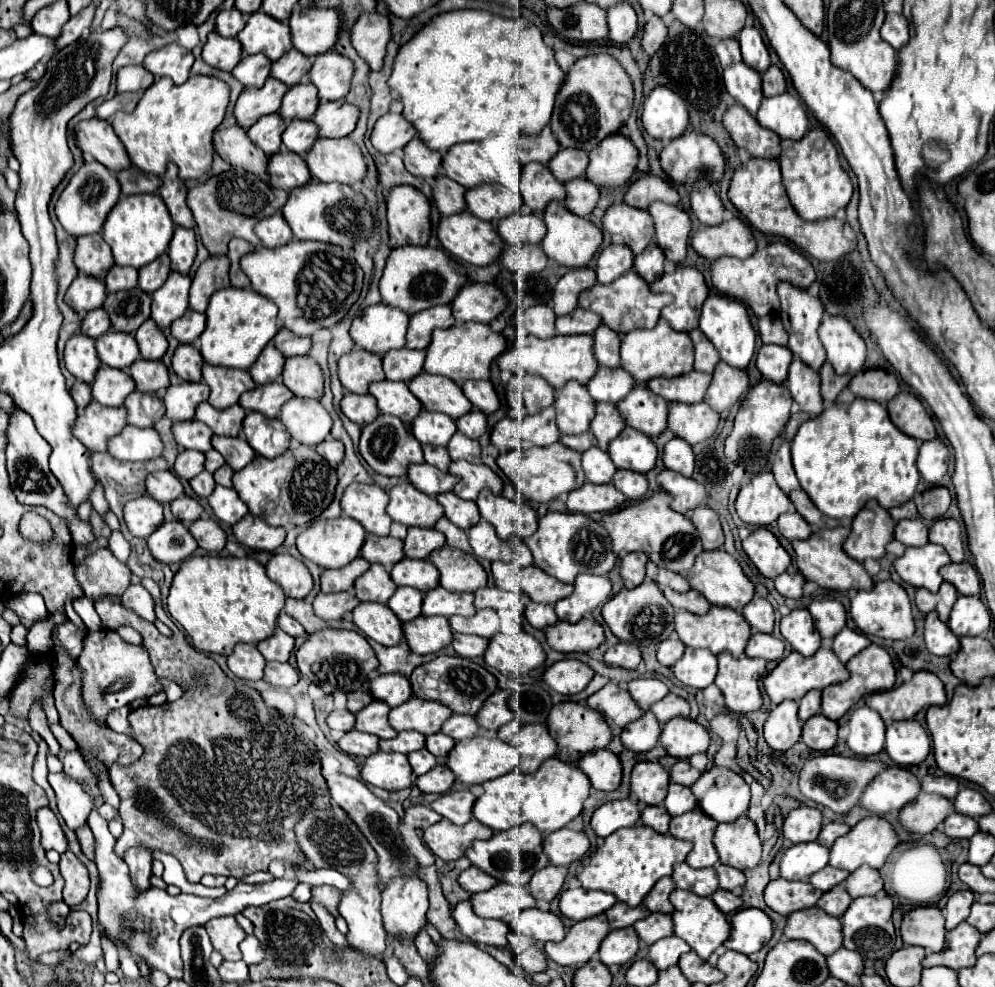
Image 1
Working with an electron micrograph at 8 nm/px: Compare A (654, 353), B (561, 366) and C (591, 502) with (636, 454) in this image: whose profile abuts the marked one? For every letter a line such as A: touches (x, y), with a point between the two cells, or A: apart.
A: apart
B: apart
C: apart

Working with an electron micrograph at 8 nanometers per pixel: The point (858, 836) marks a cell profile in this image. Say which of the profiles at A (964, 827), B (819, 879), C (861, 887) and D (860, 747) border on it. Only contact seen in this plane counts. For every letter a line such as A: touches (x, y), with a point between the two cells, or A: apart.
A: apart
B: touches (838, 868)
C: touches (865, 866)
D: apart

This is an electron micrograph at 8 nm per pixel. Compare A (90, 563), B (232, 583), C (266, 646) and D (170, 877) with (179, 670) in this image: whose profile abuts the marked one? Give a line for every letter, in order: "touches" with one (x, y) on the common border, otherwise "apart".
A: touches (106, 598)
B: touches (193, 646)
C: apart
D: touches (179, 862)

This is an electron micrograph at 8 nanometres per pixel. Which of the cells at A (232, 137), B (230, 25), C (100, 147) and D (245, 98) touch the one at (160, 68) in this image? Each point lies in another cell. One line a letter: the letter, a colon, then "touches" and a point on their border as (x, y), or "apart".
A: apart
B: apart
C: apart
D: apart

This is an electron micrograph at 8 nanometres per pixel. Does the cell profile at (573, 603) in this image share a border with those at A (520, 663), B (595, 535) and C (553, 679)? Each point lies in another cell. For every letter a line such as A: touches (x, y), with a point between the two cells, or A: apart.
A: apart
B: touches (588, 573)
C: apart

